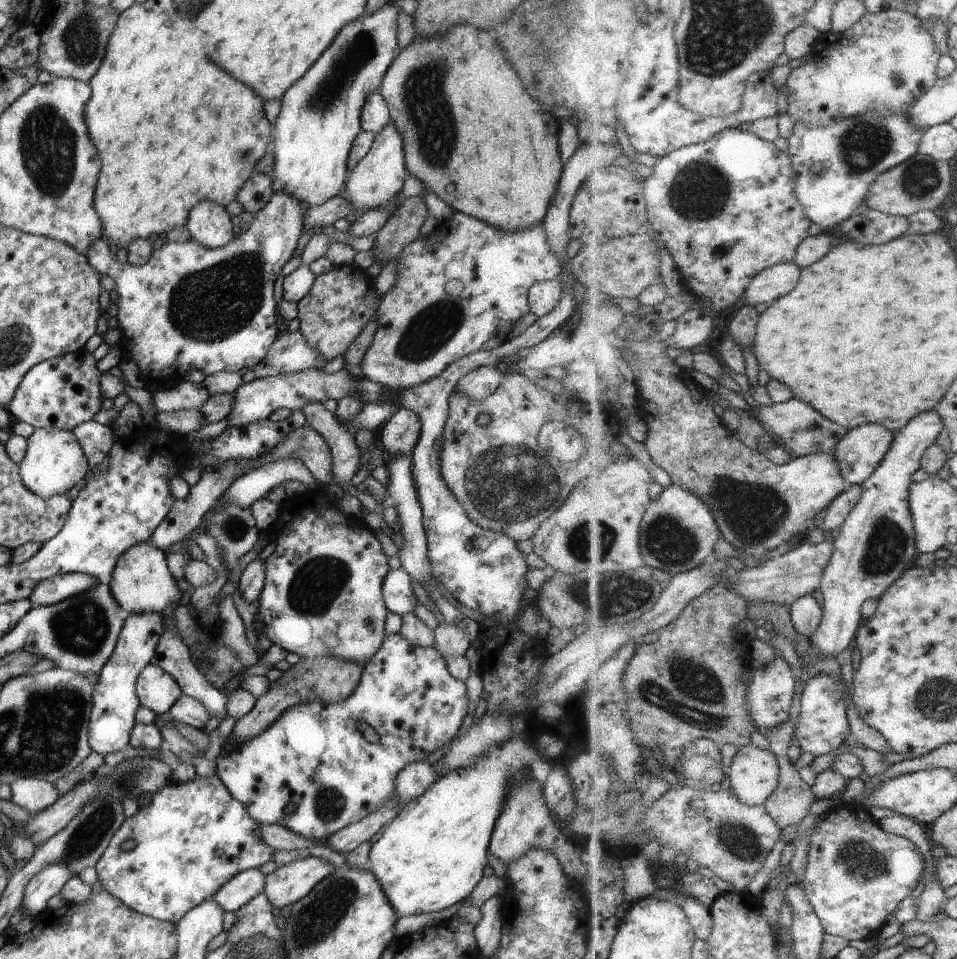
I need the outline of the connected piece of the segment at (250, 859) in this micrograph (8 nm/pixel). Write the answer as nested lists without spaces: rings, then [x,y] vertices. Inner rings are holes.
[[[216,774],[210,777],[195,775],[189,782],[181,784],[173,783],[170,778],[163,788],[152,794],[148,806],[138,808],[129,818],[123,819],[121,826],[95,863],[95,870],[102,888],[132,911],[175,924],[194,906],[211,899],[219,888],[238,872],[258,868],[269,861],[279,866],[303,857],[320,858],[334,867],[348,866],[343,853],[331,850],[322,843],[292,851],[273,850],[261,838],[258,824],[249,818],[243,805],[227,792]],[[125,840],[134,840],[135,847],[123,851],[121,844]]]

